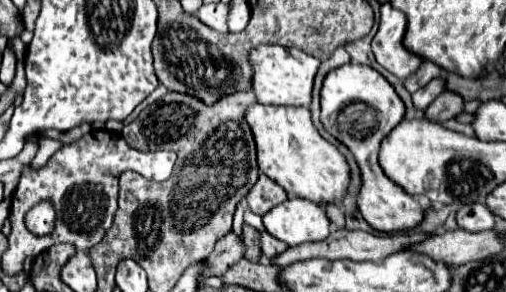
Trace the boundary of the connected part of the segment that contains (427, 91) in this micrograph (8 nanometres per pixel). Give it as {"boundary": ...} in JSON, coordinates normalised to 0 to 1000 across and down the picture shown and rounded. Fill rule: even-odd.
{"boundary":[[[858,267],[850,274],[850,288],[842,288],[838,301],[830,301],[826,315],[814,322],[814,349],[818,349],[818,370],[826,377],[842,377],[850,363],[850,349],[877,308],[877,267]]]}

